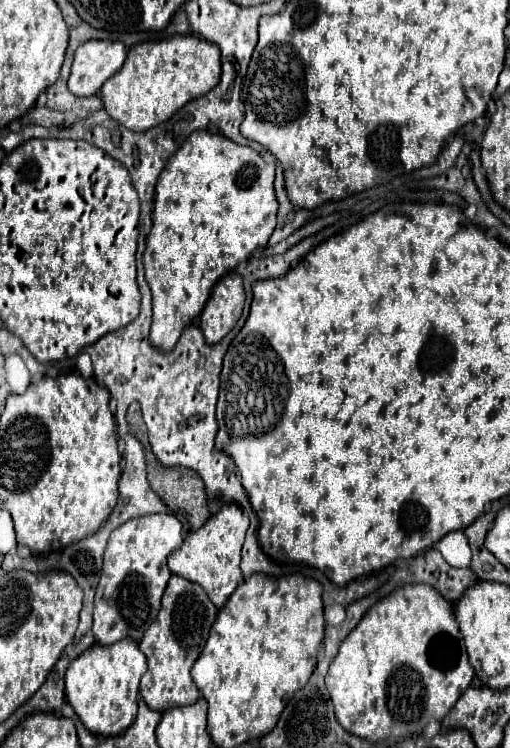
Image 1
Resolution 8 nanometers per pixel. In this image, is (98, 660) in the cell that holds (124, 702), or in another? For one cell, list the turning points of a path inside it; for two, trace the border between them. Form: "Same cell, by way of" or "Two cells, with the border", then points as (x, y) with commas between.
Same cell, by way of (121, 701)

